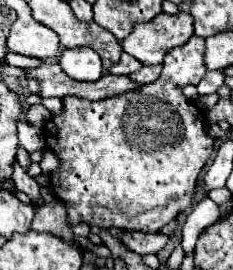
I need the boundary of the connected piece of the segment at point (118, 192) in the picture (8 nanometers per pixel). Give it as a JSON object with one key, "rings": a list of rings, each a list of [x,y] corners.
{"rings":[[[191,36],[187,44],[173,48],[165,56],[163,72],[151,84],[95,102],[79,96],[63,98],[63,112],[45,122],[43,136],[47,148],[61,158],[57,178],[53,172],[49,182],[53,194],[67,208],[67,224],[71,228],[85,222],[99,228],[117,226],[125,231],[155,234],[193,204],[193,190],[197,188],[197,178],[213,152],[213,138],[205,132],[205,112],[183,96],[181,86],[199,84],[205,72],[205,40]]]}

